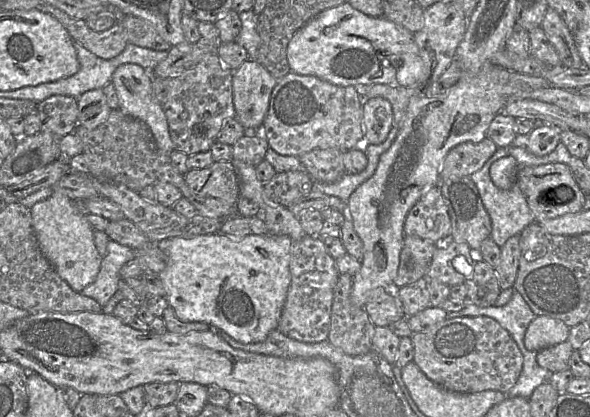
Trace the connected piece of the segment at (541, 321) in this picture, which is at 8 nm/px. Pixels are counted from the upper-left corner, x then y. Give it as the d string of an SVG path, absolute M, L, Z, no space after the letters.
M536 316L529 324L524 344L527 350L541 349L567 341L570 328L561 320L548 316Z

